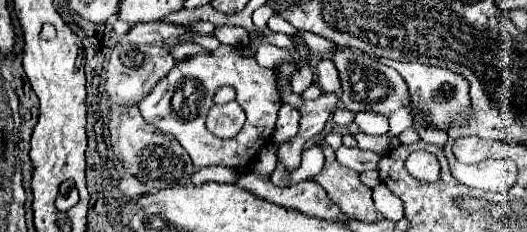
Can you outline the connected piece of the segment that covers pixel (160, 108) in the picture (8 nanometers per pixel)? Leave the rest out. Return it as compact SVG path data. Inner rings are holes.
M221 46L211 54L197 54L179 62L177 68L173 68L173 72L169 72L169 76L165 76L165 80L161 80L145 100L141 100L139 110L149 124L179 140L197 170L203 166L243 168L255 160L275 130L277 112L283 104L275 80L275 70L261 68L255 58L241 56L239 48ZM225 84L237 90L237 102L247 114L243 130L229 140L221 140L205 128L205 116L213 106L213 94Z

